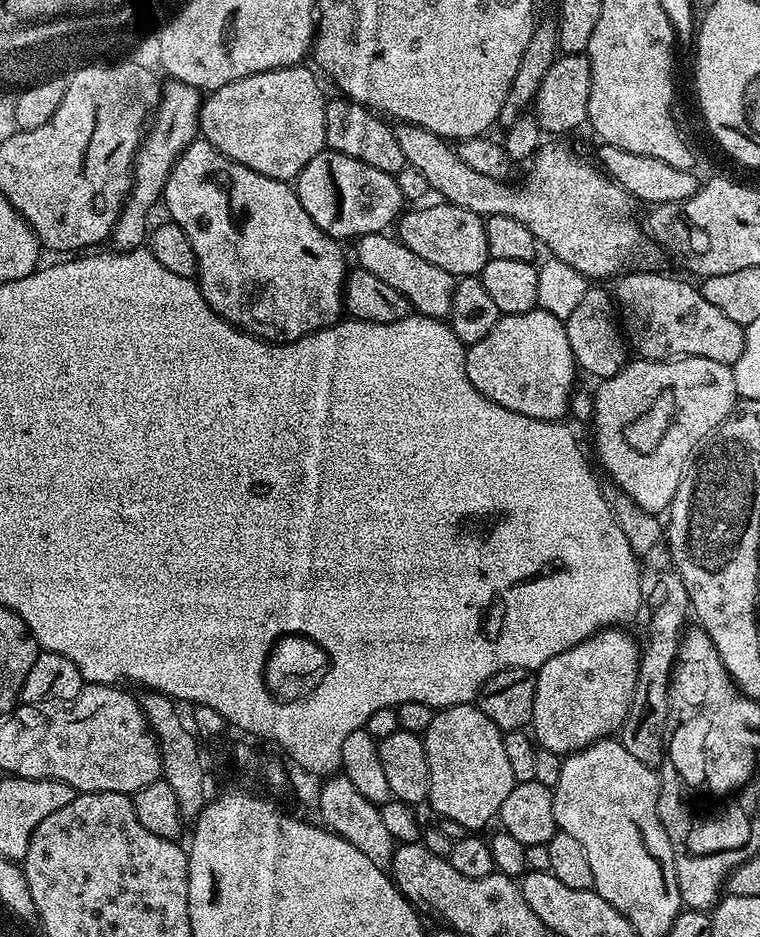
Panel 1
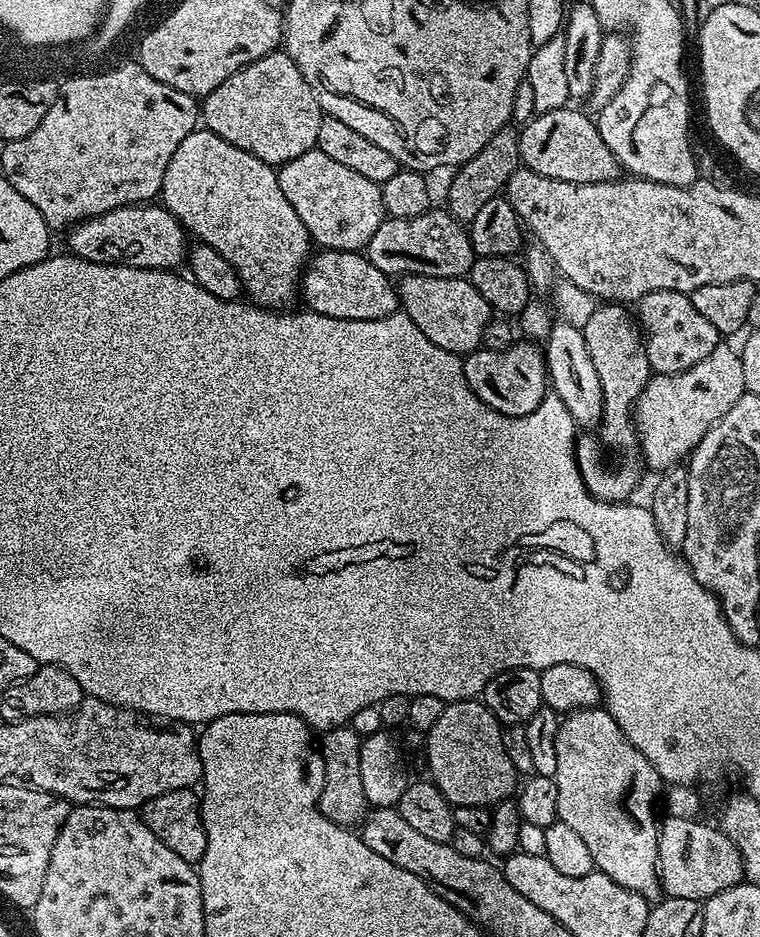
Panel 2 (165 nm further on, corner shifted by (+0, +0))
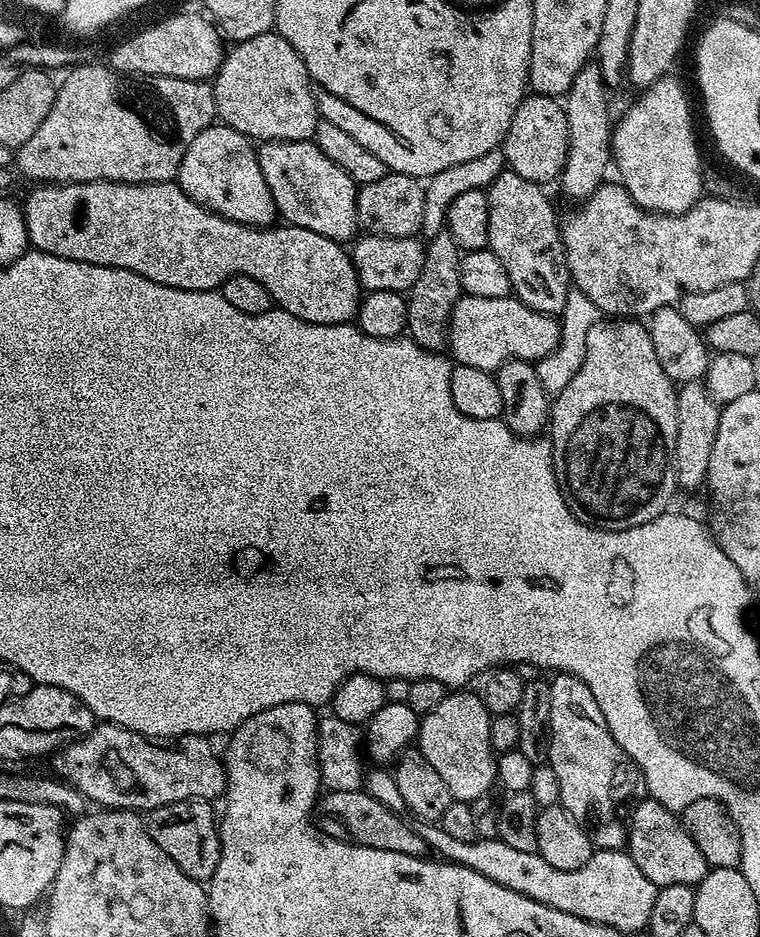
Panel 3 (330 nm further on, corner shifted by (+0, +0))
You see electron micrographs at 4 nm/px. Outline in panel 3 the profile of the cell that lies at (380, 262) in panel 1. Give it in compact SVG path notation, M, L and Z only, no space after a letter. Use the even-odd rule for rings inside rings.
M462 295L449 314L447 351L456 364L474 366L474 370L495 373L503 363L514 358L535 362L541 360L546 354L550 354L558 345L560 345L559 319L555 315L539 313L538 310L530 309L514 295L502 298L474 298Z

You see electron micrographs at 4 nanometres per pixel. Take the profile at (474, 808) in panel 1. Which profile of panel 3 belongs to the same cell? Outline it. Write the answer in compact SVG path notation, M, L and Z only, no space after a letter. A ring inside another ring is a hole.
M452 690L434 710L421 719L418 733L418 750L438 770L446 790L453 800L477 802L497 783L497 753L490 746L490 722L492 716L486 710L483 699L472 690Z

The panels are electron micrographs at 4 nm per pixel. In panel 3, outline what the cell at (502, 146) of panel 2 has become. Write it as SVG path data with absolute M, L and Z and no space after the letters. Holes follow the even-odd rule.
M444 229L425 247L422 274L408 291L406 330L416 344L441 351L447 343L448 318L453 306L463 295L461 290L461 251L453 236Z

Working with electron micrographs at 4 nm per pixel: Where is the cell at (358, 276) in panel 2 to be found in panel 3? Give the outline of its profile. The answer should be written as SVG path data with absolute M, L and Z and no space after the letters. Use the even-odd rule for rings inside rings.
M99 180L98 182L78 182L77 184L42 184L37 183L36 188L25 200L22 200L24 210L24 221L26 222L26 234L28 243L35 251L54 254L58 258L66 258L74 262L86 262L94 266L110 266L130 270L134 274L142 274L142 278L150 278L150 282L158 282L162 286L170 286L178 290L194 290L195 292L214 292L223 286L232 276L249 276L262 282L266 290L270 290L272 303L283 312L294 314L311 324L347 324L357 319L357 312L362 299L360 279L352 265L351 255L344 252L339 243L330 238L322 238L322 234L314 234L314 230L299 228L290 223L281 226L269 226L266 228L251 228L245 224L234 222L230 218L222 218L218 213L211 212L203 204L194 202L184 191L179 183L158 182L157 184L123 184L122 182L110 182Z

